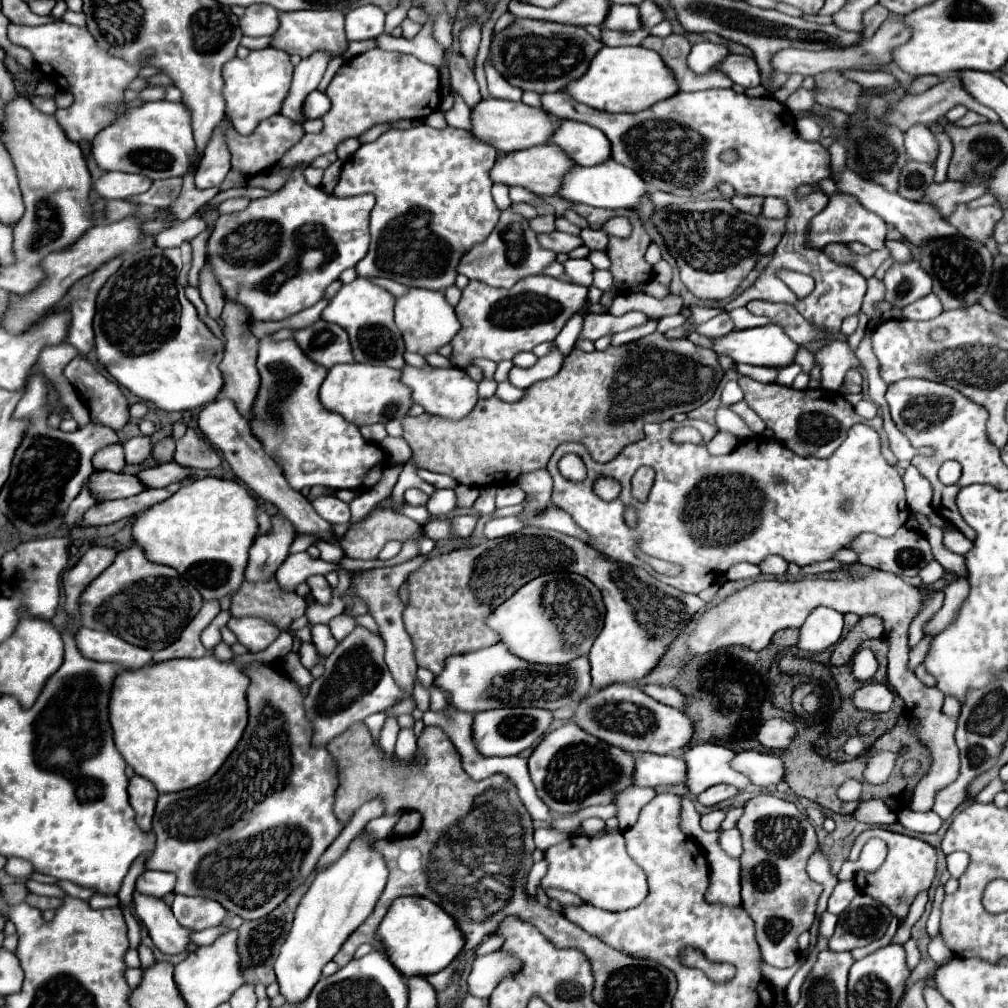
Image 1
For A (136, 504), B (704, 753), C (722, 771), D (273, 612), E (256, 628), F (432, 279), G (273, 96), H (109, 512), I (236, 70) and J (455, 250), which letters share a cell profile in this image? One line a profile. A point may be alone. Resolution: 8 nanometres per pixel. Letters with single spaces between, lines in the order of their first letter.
A H
B C
D
E
F J
G I

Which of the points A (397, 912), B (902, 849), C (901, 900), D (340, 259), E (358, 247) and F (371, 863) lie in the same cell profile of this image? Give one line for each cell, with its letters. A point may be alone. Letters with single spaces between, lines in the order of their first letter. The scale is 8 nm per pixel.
A
B C
D E
F

